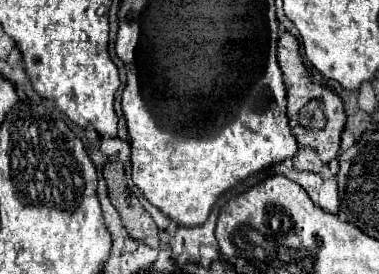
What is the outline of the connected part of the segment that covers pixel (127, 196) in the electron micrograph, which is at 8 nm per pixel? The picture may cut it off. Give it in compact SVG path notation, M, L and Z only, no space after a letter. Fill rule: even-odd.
M110 160L104 166L104 180L108 186L110 200L118 210L124 228L130 238L148 244L150 248L160 248L160 230L152 216L142 208L136 194L126 184L124 164L120 160Z

